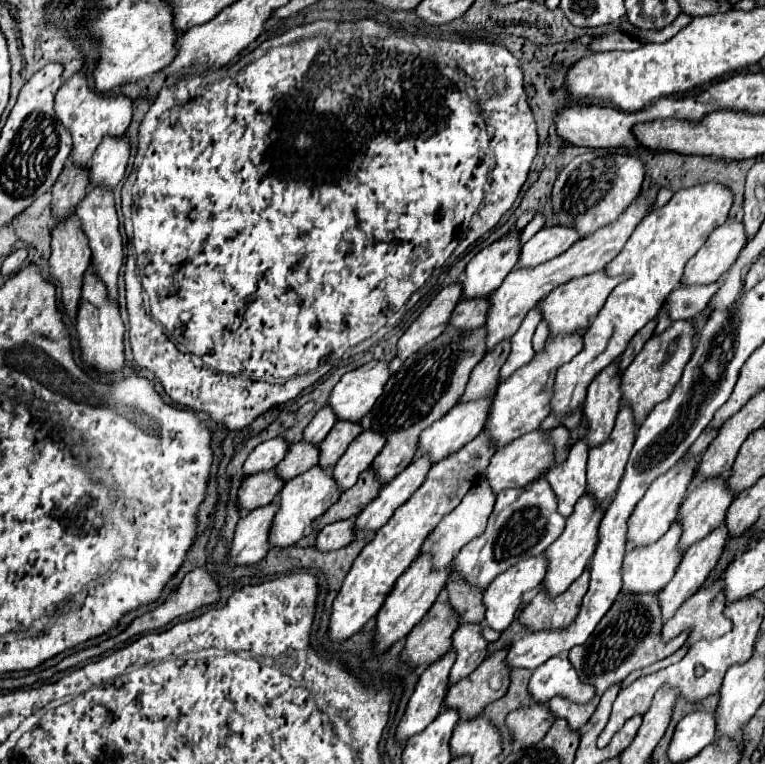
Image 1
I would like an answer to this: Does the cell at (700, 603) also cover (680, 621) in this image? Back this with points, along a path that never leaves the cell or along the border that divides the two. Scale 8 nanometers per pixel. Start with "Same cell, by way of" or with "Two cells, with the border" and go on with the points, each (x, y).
Same cell, by way of (689, 611)

